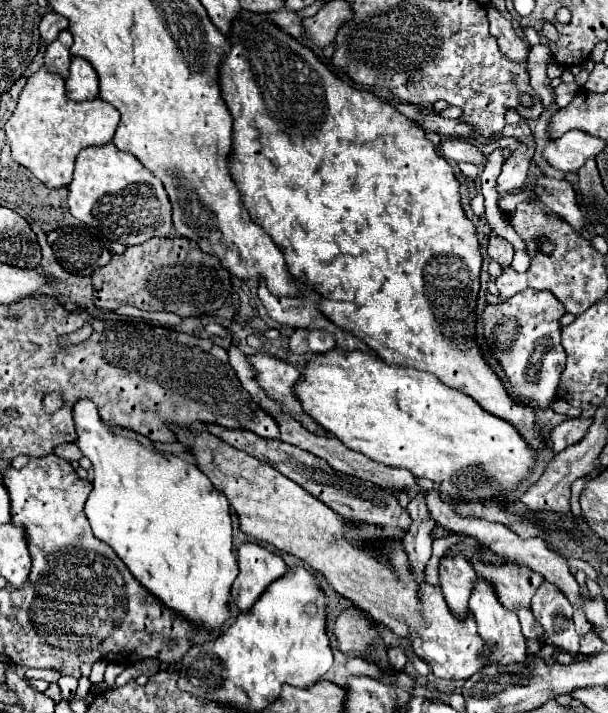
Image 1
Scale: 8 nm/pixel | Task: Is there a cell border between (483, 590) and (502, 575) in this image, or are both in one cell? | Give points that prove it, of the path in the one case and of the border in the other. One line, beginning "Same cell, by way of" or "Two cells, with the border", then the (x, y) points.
Two cells, with the border (477, 577), (489, 579), (495, 583), (496, 594), (499, 594), (500, 602), (503, 602), (503, 605), (508, 607), (508, 610), (512, 610), (517, 615)

